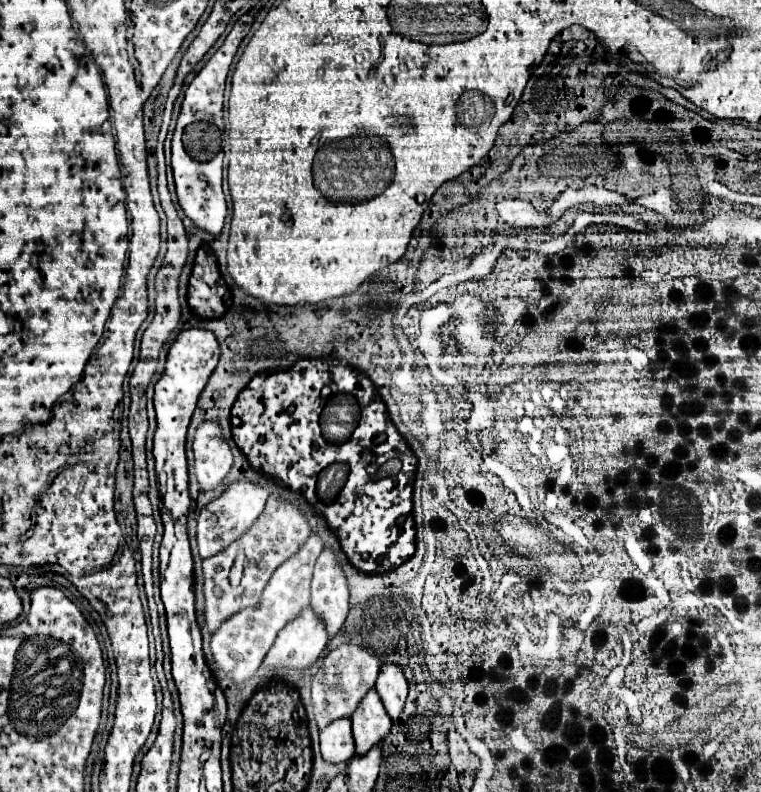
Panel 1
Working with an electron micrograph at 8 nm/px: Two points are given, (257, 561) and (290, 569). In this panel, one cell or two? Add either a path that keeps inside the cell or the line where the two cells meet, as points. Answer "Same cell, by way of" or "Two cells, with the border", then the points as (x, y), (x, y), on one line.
Two cells, with the border (238, 612), (246, 607), (256, 606), (256, 603), (260, 602), (262, 591), (268, 584), (273, 572), (286, 559), (295, 555), (313, 532)

